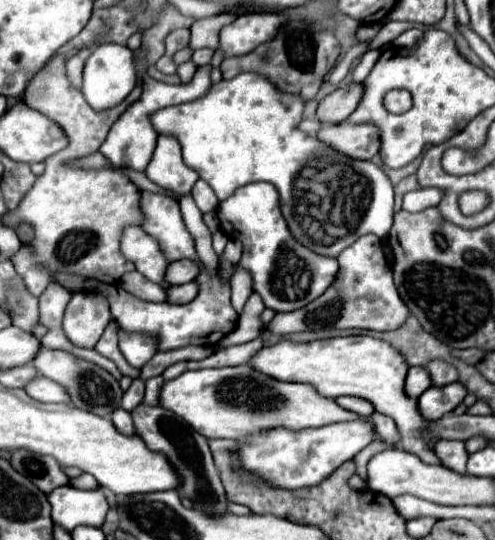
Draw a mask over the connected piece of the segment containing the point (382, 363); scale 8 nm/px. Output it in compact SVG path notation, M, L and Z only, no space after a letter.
M341 336L325 338L313 342L293 342L281 340L273 346L263 346L249 360L255 370L267 374L269 378L279 378L283 382L301 382L311 384L325 398L339 396L359 396L373 404L373 408L385 414L397 424L400 434L400 446L407 452L417 454L427 464L439 464L433 449L429 447L430 439L423 436L427 420L419 416L417 400L407 398L403 392L403 380L407 374L407 364L403 356L387 342L371 336Z

